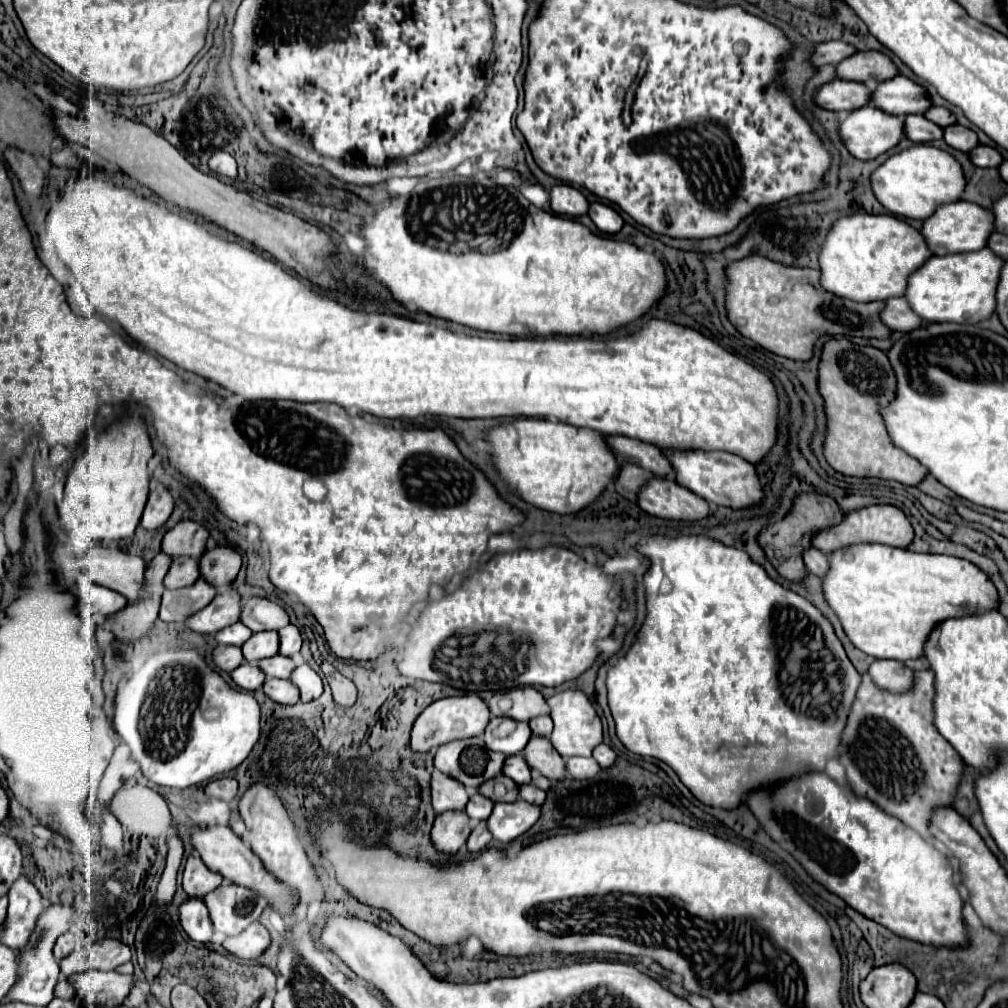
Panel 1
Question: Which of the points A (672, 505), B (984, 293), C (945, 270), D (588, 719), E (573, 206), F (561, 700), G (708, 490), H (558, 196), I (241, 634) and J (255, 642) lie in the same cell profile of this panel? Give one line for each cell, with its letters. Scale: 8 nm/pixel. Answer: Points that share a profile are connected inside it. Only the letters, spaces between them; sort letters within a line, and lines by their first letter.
A
B C
D F
E H
G
I
J

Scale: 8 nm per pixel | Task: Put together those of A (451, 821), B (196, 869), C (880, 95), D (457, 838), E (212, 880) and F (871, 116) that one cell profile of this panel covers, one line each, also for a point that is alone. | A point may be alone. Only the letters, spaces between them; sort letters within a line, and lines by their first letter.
A D
B E
C
F

